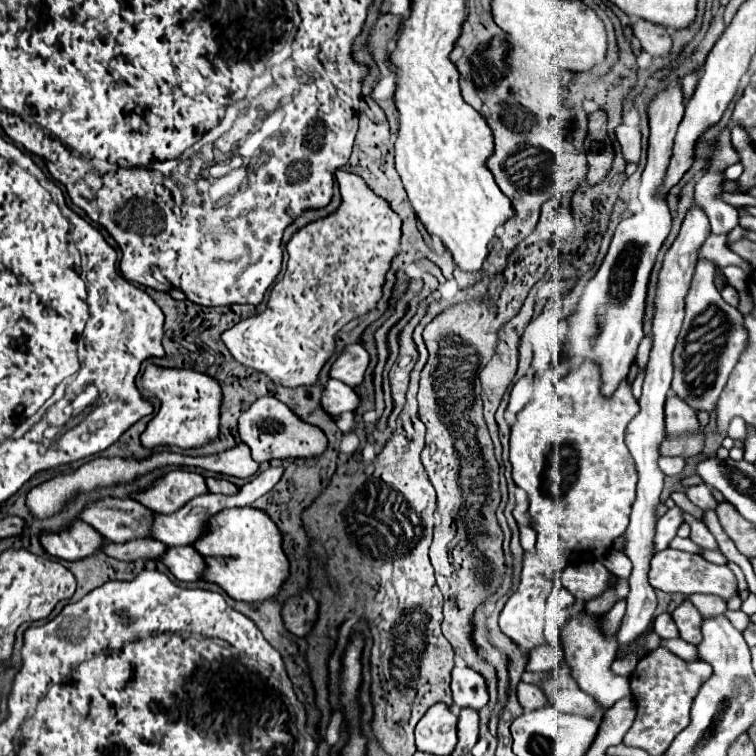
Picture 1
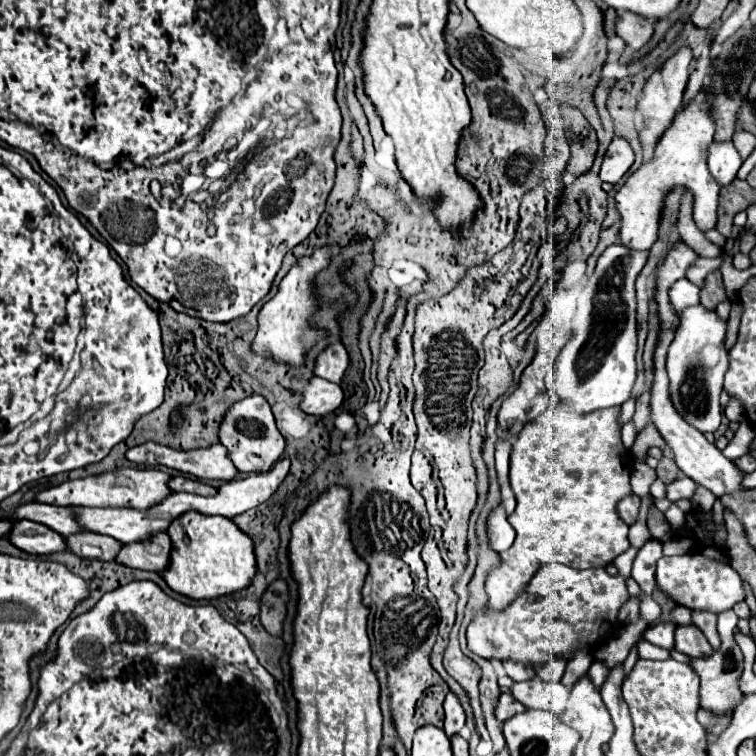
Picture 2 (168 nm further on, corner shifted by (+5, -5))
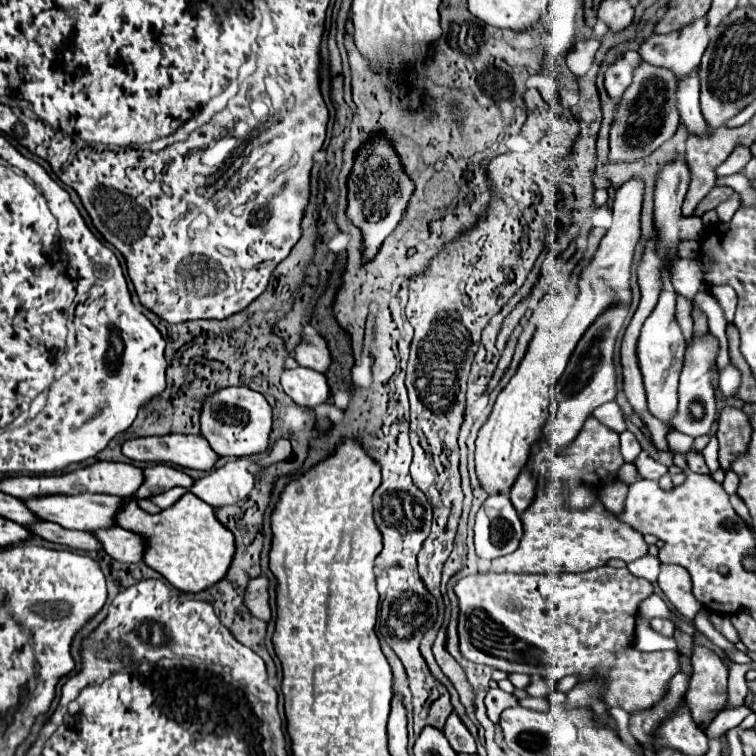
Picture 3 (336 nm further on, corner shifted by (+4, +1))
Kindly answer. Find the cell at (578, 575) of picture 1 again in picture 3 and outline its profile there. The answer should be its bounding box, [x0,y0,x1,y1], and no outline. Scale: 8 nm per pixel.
[455,565,679,713]

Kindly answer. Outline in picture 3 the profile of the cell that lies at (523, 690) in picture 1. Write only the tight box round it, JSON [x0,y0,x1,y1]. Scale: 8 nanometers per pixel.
[485,687,519,723]

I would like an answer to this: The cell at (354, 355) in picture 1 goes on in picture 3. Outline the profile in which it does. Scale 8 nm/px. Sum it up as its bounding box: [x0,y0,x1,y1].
[295,325,331,373]

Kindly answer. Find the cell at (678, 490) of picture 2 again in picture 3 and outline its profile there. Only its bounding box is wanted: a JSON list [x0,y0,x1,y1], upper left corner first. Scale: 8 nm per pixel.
[635,451,669,481]

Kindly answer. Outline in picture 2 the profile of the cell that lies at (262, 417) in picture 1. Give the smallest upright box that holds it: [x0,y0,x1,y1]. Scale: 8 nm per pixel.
[218,395,286,473]

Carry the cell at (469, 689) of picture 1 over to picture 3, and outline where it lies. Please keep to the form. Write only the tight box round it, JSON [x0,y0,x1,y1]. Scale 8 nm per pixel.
[443,711,475,753]

